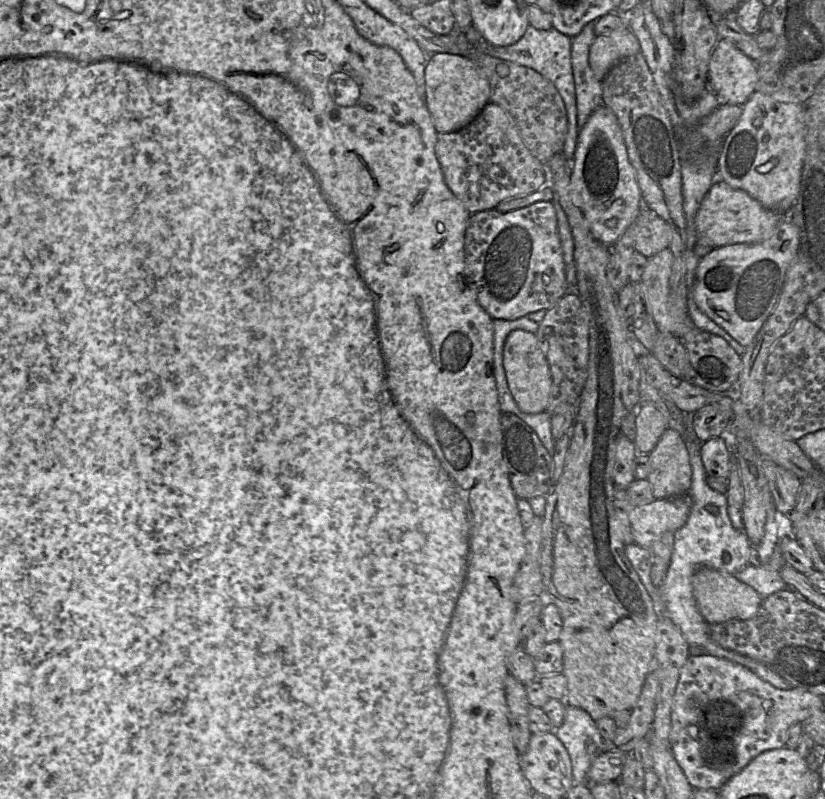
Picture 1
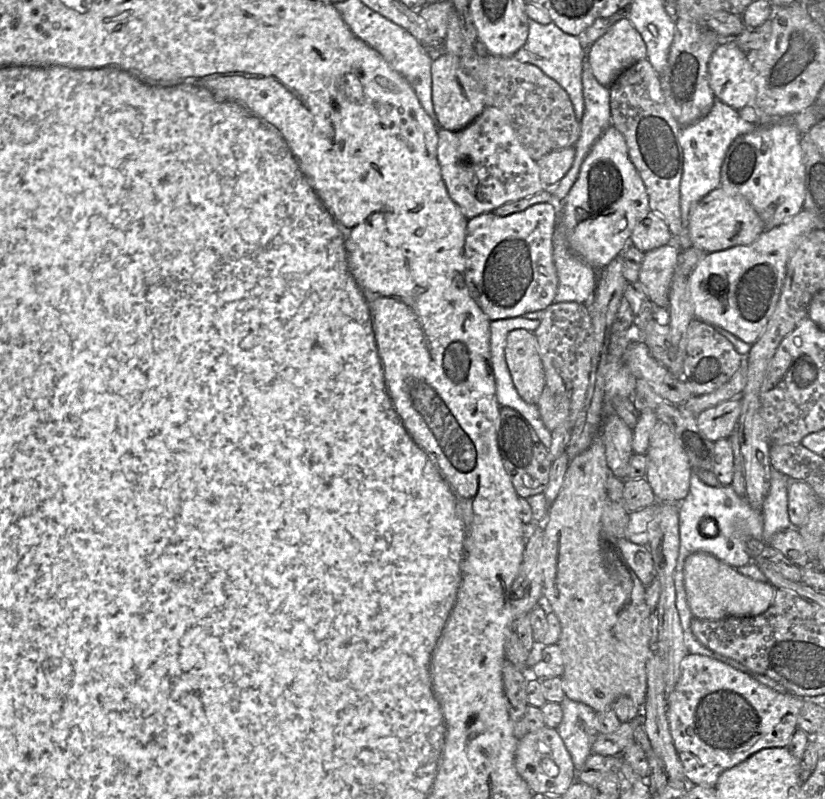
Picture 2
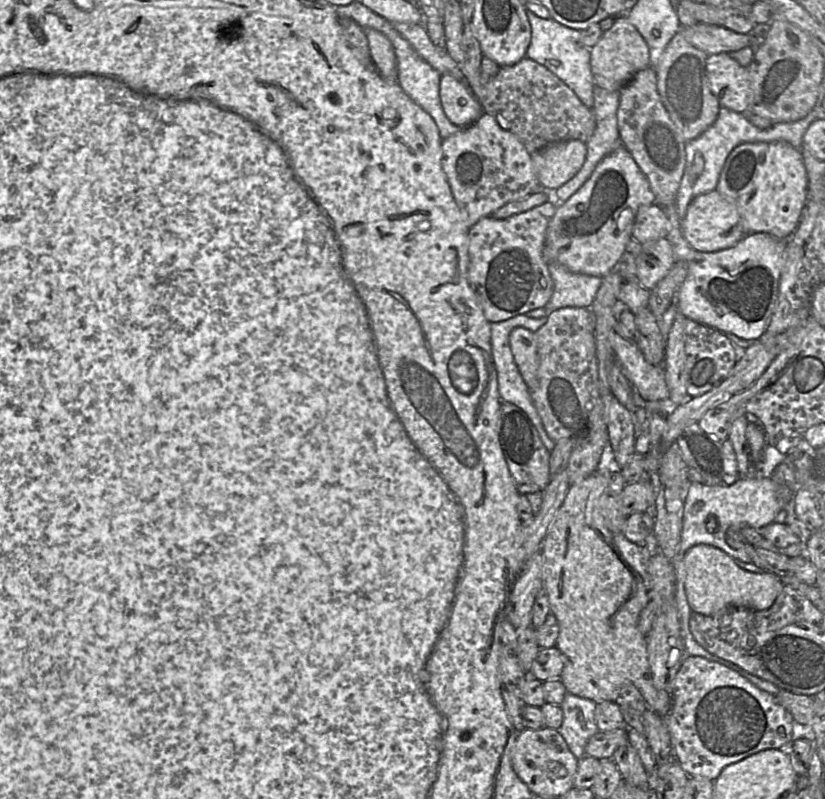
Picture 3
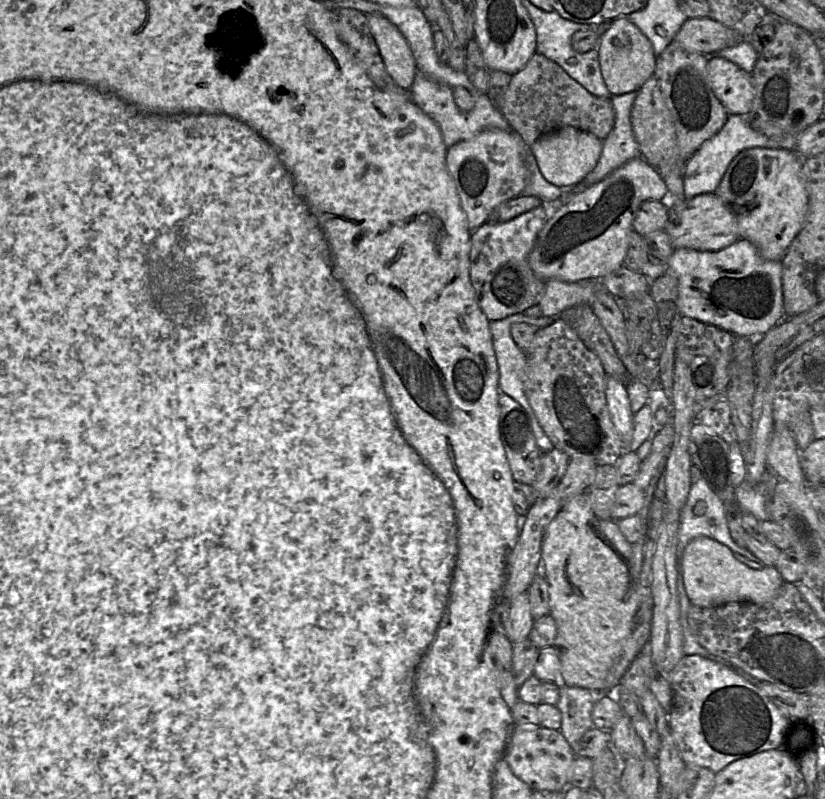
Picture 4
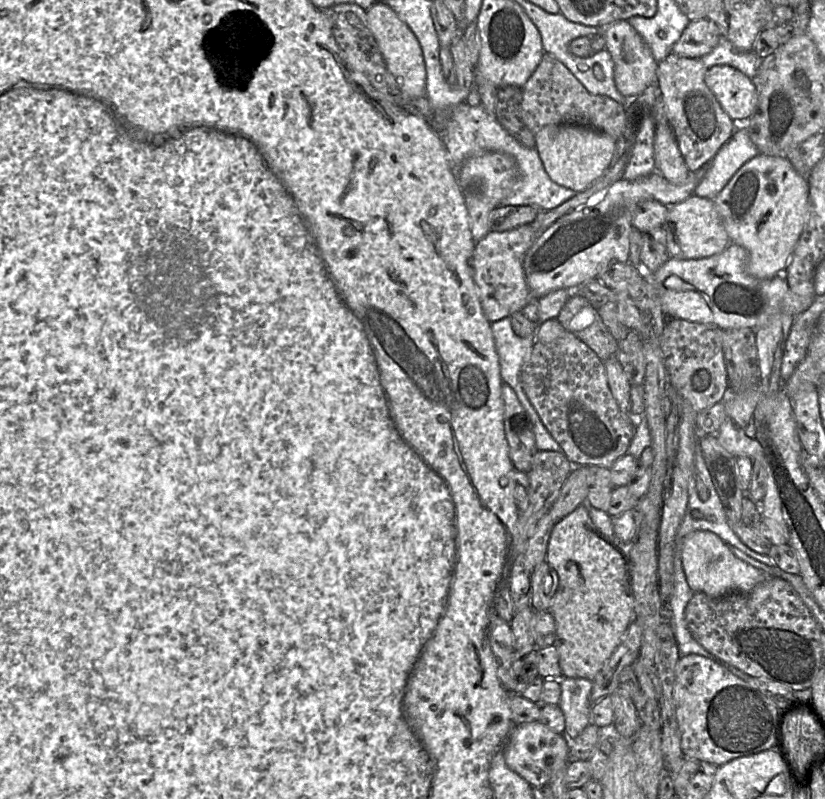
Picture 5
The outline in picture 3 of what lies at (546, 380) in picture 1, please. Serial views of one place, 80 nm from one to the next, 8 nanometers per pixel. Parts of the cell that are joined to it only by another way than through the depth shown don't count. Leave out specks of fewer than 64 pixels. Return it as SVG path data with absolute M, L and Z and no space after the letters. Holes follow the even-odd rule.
M515 327L510 332L509 342L515 363L531 391L538 382L539 356L535 334L527 328Z

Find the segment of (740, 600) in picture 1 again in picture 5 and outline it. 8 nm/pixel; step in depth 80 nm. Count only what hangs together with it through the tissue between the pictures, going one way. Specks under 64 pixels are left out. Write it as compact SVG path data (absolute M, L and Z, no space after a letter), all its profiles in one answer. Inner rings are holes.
M696 531L689 534L682 546L682 563L689 587L709 597L718 598L732 592L746 593L771 576L739 560L729 546L710 531Z

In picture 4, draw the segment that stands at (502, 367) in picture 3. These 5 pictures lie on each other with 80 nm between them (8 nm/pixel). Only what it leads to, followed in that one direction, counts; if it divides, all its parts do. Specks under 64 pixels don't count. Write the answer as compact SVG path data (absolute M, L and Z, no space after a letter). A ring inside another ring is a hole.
M523 312L516 313L514 315L507 316L501 320L490 321L490 331L492 334L492 342L493 348L495 351L497 364L498 364L498 371L499 371L499 389L500 392L503 392L513 399L515 399L528 413L529 418L531 420L532 428L534 431L534 435L537 441L538 446L543 452L550 451L554 448L553 443L548 438L546 433L544 432L543 428L541 427L527 397L524 390L524 369L526 365L527 353L522 351L511 336L511 326L514 323L523 322L527 323L531 326L541 328L551 324L557 317L548 317L548 316L541 316L538 318L532 318L525 315Z

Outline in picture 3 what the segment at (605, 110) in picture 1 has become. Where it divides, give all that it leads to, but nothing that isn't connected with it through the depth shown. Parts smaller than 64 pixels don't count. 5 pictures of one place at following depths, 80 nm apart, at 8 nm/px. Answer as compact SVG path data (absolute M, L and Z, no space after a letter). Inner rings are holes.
M624 145L605 156L587 181L565 202L560 202L546 231L544 256L547 262L558 262L570 271L604 277L616 270L641 206L655 203L650 183Z

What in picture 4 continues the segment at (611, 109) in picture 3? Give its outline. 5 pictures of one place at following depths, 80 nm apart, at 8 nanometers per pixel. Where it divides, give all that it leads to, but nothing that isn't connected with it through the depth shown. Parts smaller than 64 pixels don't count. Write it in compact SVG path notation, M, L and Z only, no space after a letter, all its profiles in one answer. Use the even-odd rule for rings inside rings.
M636 92L611 96L610 101L615 112L615 122L609 135L603 140L603 148L595 168L579 183L564 189L560 201L572 197L601 181L616 168L627 161L640 157L638 143L631 125L631 109Z

